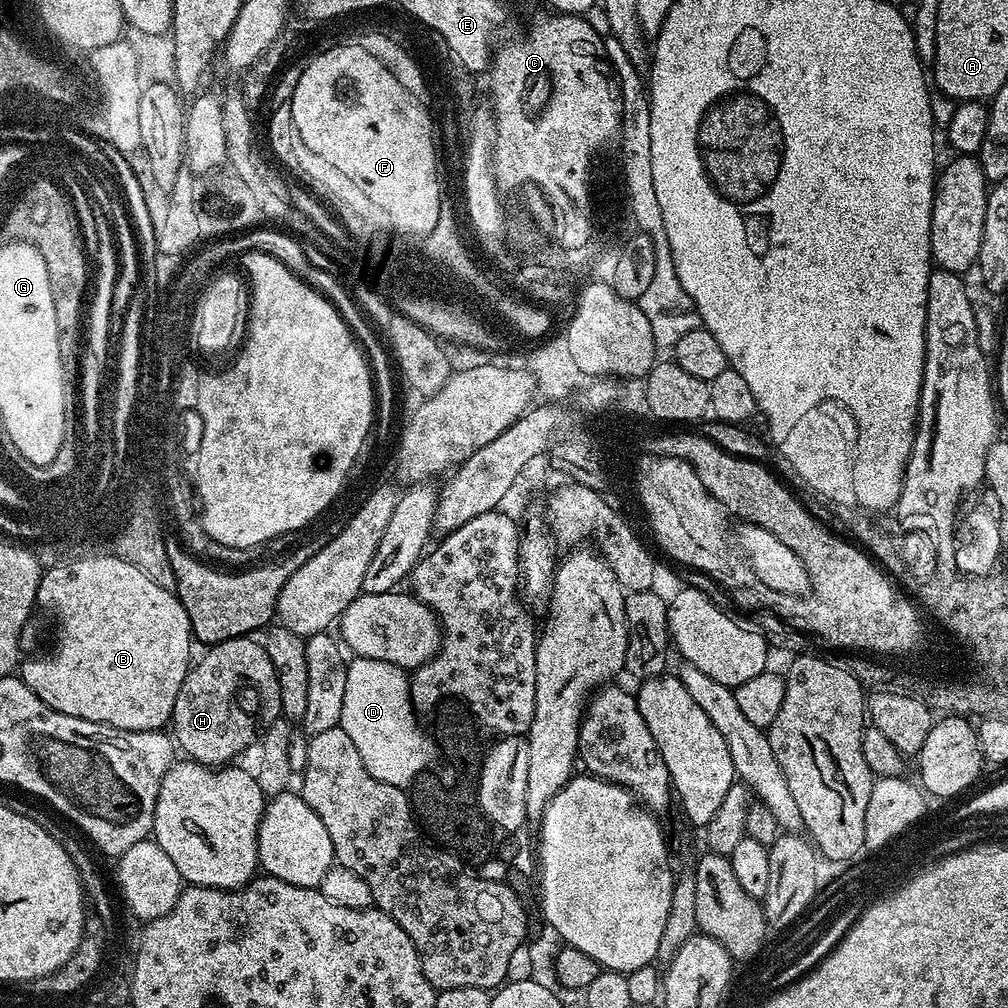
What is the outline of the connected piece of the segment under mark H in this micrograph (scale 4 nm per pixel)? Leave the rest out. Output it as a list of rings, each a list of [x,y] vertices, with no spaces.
[[[239,636],[209,645],[202,658],[189,667],[174,710],[170,730],[185,757],[211,768],[235,761],[258,735],[258,722],[253,713],[240,707],[237,696],[241,687],[260,689],[260,704],[281,704],[277,671],[263,643],[252,636]]]

